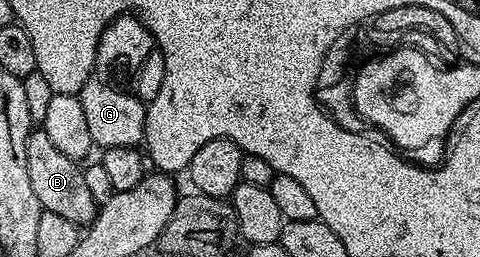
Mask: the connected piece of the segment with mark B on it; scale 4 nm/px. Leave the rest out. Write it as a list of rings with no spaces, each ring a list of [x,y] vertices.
[[[42,128],[32,129],[25,144],[25,165],[29,171],[29,181],[37,200],[44,210],[57,212],[65,220],[70,220],[75,226],[86,228],[97,213],[97,204],[85,185],[84,167],[78,161],[58,148],[53,148],[53,140],[49,140]]]

